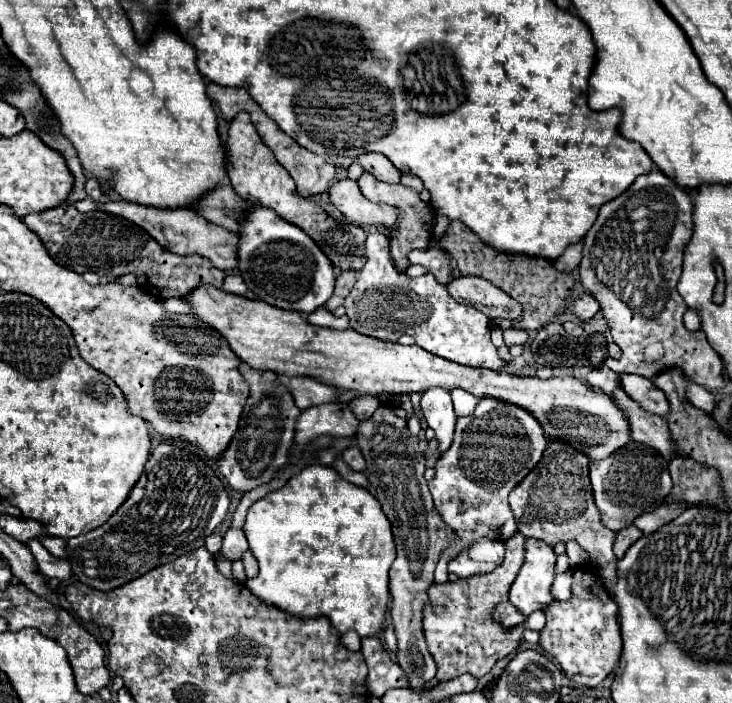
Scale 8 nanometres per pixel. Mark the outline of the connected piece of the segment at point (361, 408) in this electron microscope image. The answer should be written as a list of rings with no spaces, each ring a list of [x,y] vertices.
[[[362,394],[362,396],[358,396],[358,398],[348,402],[352,412],[358,416],[358,420],[364,420],[364,418],[372,416],[372,412],[376,410],[378,404],[380,404],[378,396],[370,396],[370,394]]]

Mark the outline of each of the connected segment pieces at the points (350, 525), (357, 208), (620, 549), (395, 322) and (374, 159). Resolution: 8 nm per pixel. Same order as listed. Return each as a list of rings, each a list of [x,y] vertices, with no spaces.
[[[304,468],[280,490],[254,502],[248,510],[244,534],[260,564],[260,574],[244,586],[260,600],[298,616],[326,616],[338,632],[354,630],[362,638],[376,636],[384,628],[390,604],[389,570],[396,558],[392,526],[380,502],[360,486],[340,478],[334,468]]]
[[[340,180],[330,188],[332,204],[346,216],[348,222],[358,226],[384,226],[392,228],[398,220],[398,210],[388,204],[374,204],[360,192],[356,180]]]
[[[628,526],[628,528],[620,530],[618,536],[616,536],[616,542],[614,542],[614,554],[616,554],[618,558],[622,558],[622,556],[626,554],[626,550],[628,550],[640,536],[642,536],[642,532],[640,532],[636,526]]]
[[[368,234],[366,264],[358,272],[358,280],[344,306],[352,328],[360,334],[392,342],[396,342],[402,334],[410,334],[420,348],[462,366],[492,370],[508,366],[508,362],[498,356],[498,348],[490,340],[488,316],[474,306],[456,302],[448,294],[446,286],[438,284],[430,272],[418,278],[396,272],[390,260],[388,238],[384,234]]]
[[[370,152],[370,154],[362,154],[356,158],[356,162],[366,170],[370,172],[372,176],[376,176],[378,180],[382,182],[398,182],[400,180],[400,172],[396,170],[396,166],[384,156],[384,154],[376,154],[376,152]]]

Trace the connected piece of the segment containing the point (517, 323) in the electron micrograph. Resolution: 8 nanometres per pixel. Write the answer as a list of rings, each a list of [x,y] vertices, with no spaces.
[[[452,222],[446,236],[440,240],[430,240],[428,248],[438,246],[456,260],[460,274],[468,276],[482,276],[486,280],[490,280],[494,286],[502,288],[508,296],[512,296],[514,300],[518,300],[522,304],[522,314],[520,318],[512,320],[512,328],[514,330],[526,330],[526,332],[534,332],[540,330],[542,326],[546,326],[552,318],[560,316],[566,312],[566,304],[572,298],[572,290],[574,290],[574,276],[560,272],[552,260],[548,258],[536,258],[536,256],[526,256],[526,254],[506,254],[506,252],[498,252],[492,246],[484,244],[468,226],[464,226],[462,222]]]

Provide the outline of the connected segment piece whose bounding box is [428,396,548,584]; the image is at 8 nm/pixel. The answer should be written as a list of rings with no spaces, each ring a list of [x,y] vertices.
[[[480,398],[474,414],[462,416],[456,422],[456,432],[450,448],[438,458],[434,478],[428,482],[436,508],[444,522],[460,534],[460,542],[450,546],[440,556],[434,572],[434,582],[448,582],[448,564],[472,542],[480,538],[506,542],[514,536],[514,516],[508,506],[510,490],[536,466],[542,458],[548,440],[532,414],[516,404],[498,398]]]

